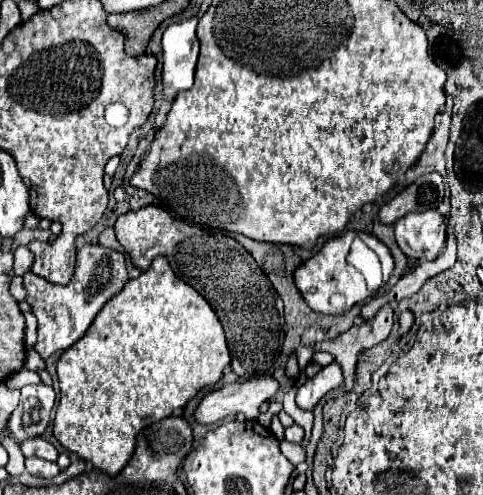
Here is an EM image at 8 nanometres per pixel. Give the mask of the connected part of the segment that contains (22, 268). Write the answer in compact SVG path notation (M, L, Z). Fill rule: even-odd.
M21 246L15 250L15 274L17 276L23 276L25 272L31 270L31 264L33 264L33 252L27 248L27 246Z

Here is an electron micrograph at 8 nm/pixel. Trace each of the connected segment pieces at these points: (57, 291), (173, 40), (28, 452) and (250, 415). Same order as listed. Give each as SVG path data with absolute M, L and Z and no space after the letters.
M85 244L77 252L77 272L69 286L45 282L41 276L23 276L23 280L27 302L39 320L39 338L35 342L35 350L43 360L47 360L53 352L73 346L87 332L97 312L105 306L107 300L121 292L129 276L125 268L125 256L121 252L97 244Z
M197 18L171 24L163 34L163 100L173 102L181 90L193 86L199 40L195 36Z
M33 438L33 440L29 440L29 442L23 442L21 444L21 450L23 450L23 454L25 456L35 456L35 458L43 458L43 460L47 460L47 462L57 462L57 458L59 458L59 452L57 452L57 448L49 442L49 440L45 440L45 438Z
M273 376L251 378L247 382L235 382L221 390L213 390L207 394L199 408L197 420L201 424L213 424L225 416L235 416L239 412L245 414L247 420L257 420L259 406L273 398L279 388L279 382Z

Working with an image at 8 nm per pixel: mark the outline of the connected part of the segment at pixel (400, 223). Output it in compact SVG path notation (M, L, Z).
M437 210L409 212L395 222L399 248L417 260L435 260L447 240L445 216Z

